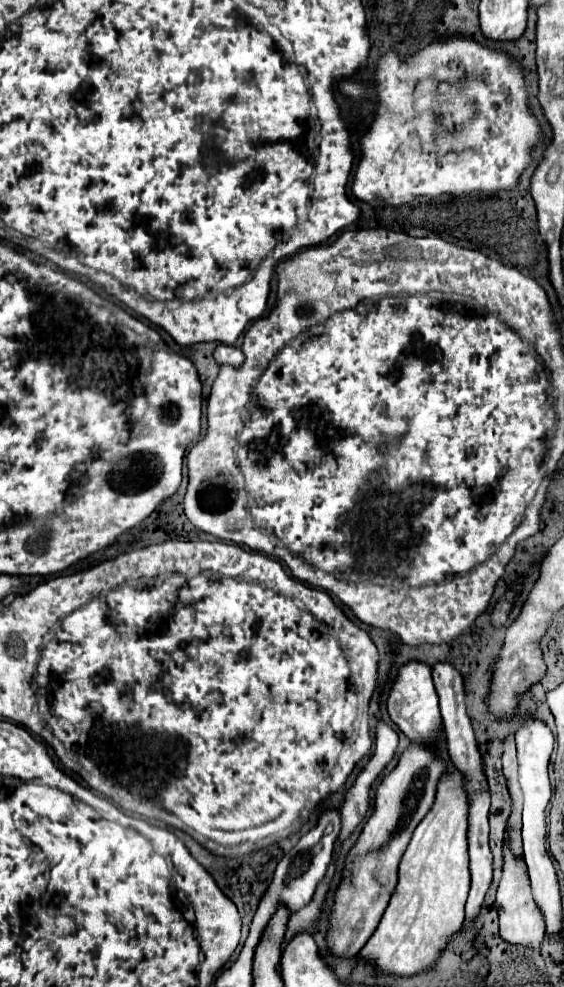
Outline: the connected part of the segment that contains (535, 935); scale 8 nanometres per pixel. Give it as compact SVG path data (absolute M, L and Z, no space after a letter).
M507 843L503 845L503 877L497 889L497 907L499 907L501 937L505 941L515 943L515 945L529 945L529 947L541 945L543 935L545 935L545 917L533 899L531 879L529 879L525 861L521 857L515 857Z

